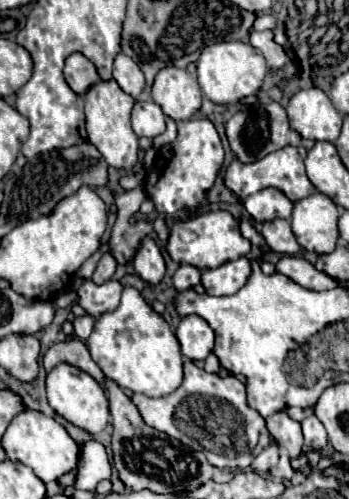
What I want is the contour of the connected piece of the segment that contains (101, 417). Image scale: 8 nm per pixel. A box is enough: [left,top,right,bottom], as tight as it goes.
[47,362,109,434]

